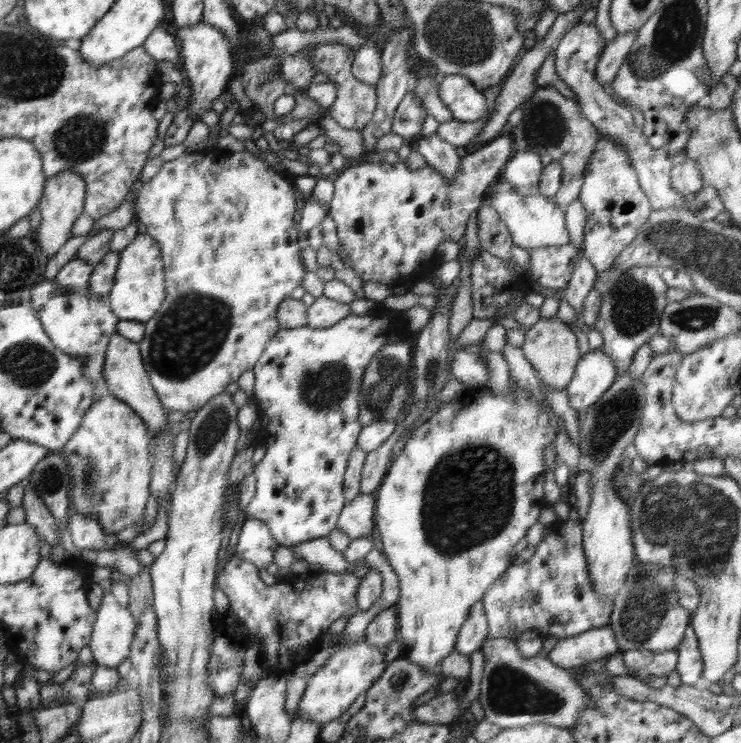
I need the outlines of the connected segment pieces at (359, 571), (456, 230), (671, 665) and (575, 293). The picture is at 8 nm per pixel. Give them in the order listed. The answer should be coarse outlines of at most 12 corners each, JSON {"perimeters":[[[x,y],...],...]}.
{"perimeters":[[[328,536],[301,542],[290,549],[300,560],[325,571],[362,577],[370,568],[345,562]],[[512,154],[460,158],[450,183],[404,160],[333,176],[352,270],[390,284],[461,243]],[[677,648],[620,652],[628,677],[660,678],[674,671]],[[577,247],[566,302],[580,313],[595,284],[597,271]]]}

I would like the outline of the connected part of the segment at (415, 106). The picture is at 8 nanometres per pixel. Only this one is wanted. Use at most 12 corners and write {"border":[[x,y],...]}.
{"border":[[411,89],[394,113],[391,132],[422,137],[428,110]]}

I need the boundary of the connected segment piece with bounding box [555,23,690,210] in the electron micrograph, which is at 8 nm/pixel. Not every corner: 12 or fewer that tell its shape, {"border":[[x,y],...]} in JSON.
{"border":[[575,25],[556,47],[556,74],[599,134],[628,147],[653,210],[685,206],[668,146],[650,146],[630,108],[595,77],[606,43]]}

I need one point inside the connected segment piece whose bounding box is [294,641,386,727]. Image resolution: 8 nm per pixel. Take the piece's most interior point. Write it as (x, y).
(349, 672)

